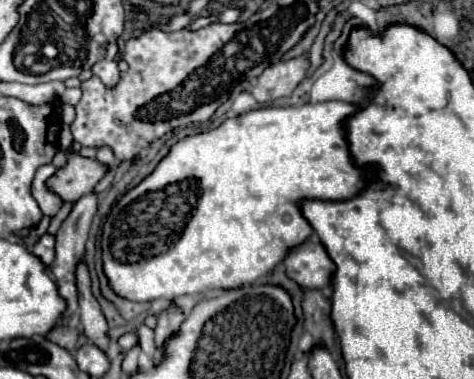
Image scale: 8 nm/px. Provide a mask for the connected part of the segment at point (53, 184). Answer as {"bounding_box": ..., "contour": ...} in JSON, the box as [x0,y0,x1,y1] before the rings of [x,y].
{"bounding_box":[46,154,106,202],"contour":[[[70,154],[66,166],[58,168],[46,182],[48,190],[58,194],[64,202],[74,202],[84,194],[90,194],[104,176],[106,168],[96,160]]]}

